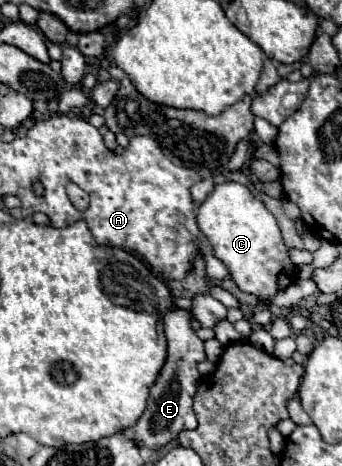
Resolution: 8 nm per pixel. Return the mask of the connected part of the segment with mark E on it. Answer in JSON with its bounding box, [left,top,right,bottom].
[132,308,206,450]

